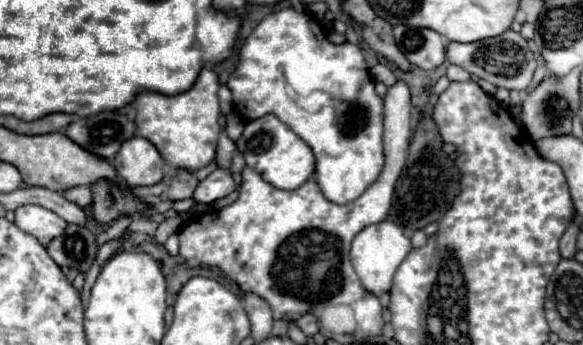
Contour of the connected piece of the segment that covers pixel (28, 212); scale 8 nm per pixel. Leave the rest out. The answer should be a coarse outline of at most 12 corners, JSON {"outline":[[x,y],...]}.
{"outline":[[20,206],[16,226],[42,246],[68,224],[40,206]]}

